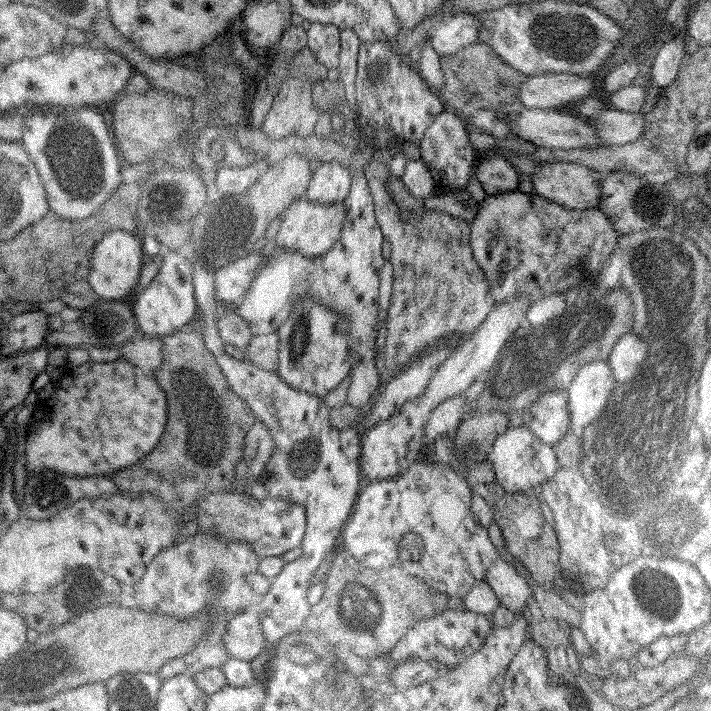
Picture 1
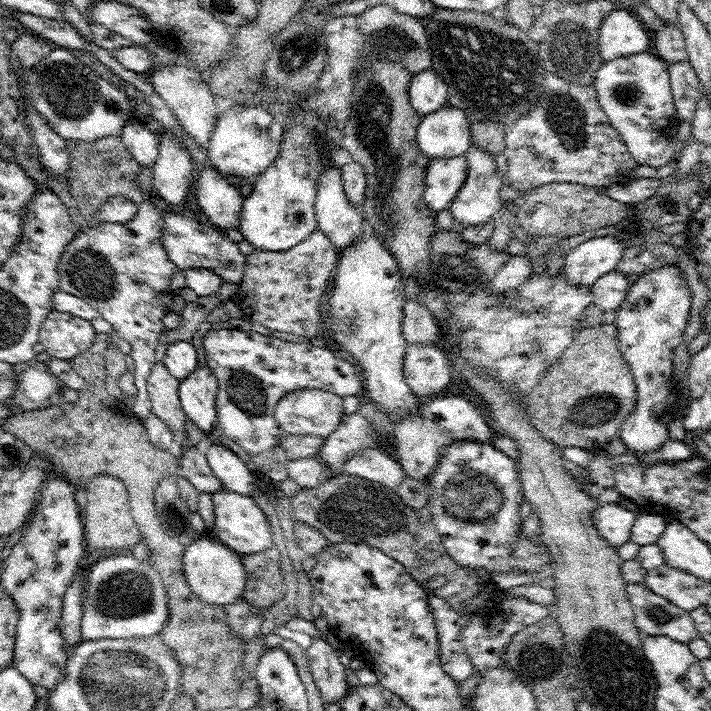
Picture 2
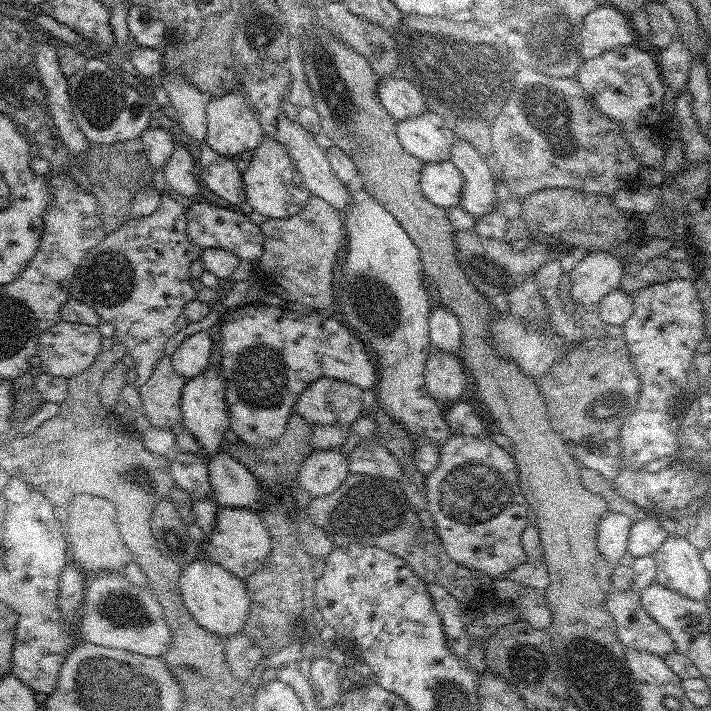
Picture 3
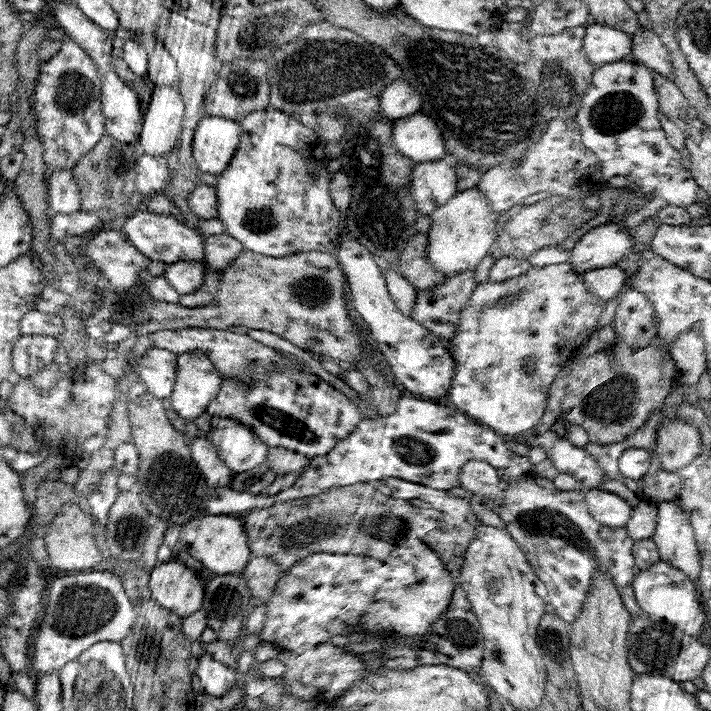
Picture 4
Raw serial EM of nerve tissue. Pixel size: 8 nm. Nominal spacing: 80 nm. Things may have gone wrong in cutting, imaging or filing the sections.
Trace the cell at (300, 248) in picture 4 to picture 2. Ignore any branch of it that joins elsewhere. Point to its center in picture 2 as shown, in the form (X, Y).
(282, 210)

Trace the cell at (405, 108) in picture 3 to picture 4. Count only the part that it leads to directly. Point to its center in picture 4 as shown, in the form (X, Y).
(400, 101)

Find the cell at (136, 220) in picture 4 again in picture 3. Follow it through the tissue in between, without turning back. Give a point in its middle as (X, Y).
(207, 226)

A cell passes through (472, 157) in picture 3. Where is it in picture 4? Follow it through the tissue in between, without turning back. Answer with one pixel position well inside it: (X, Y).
(462, 233)

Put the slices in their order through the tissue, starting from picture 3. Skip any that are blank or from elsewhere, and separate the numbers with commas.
3, 2, 1, 4

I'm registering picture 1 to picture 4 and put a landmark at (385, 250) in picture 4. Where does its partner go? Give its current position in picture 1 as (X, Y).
(495, 380)

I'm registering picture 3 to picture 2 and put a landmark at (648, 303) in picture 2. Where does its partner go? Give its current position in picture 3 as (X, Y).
(651, 318)

